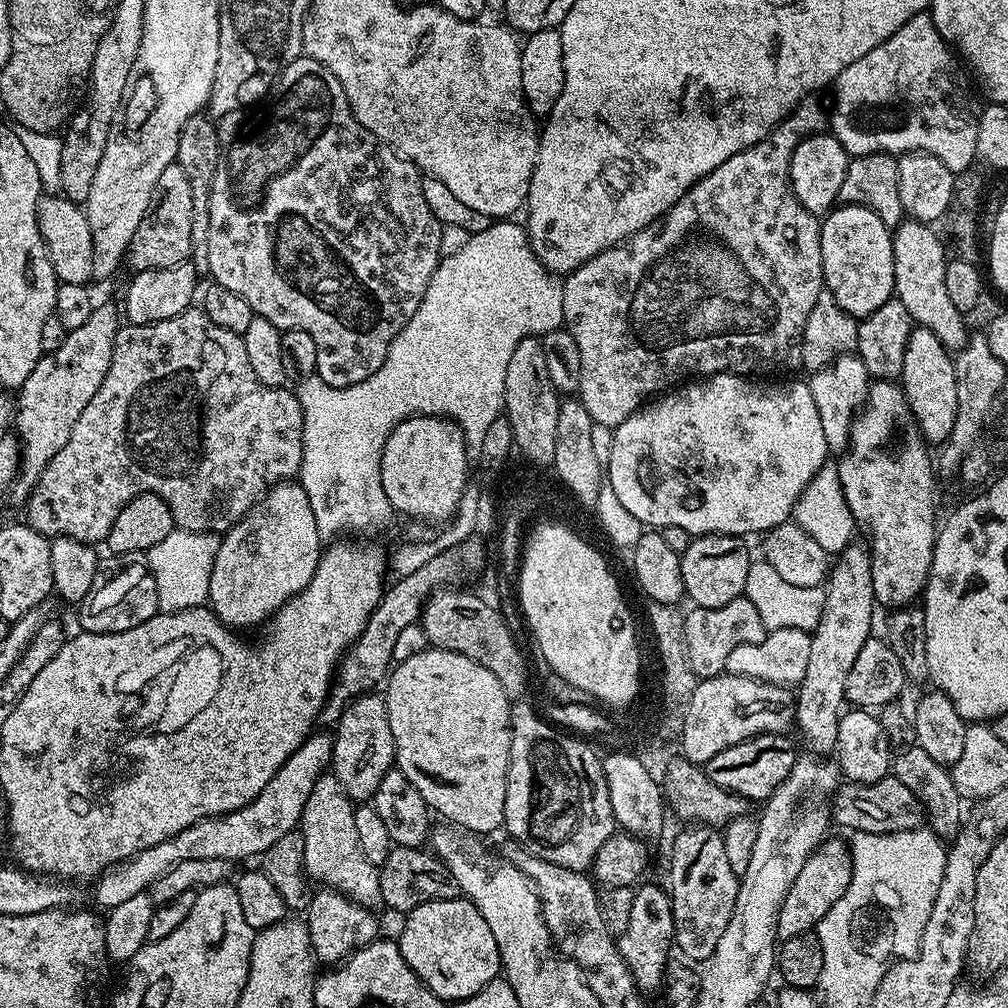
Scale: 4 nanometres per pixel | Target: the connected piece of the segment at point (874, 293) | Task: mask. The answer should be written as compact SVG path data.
M840 204L823 217L820 225L822 270L826 290L834 294L834 302L850 315L863 318L874 314L878 306L893 299L894 250L893 233L874 214L860 204Z

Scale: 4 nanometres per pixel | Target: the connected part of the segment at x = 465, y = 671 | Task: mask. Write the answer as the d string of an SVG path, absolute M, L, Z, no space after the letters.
M426 646L418 654L414 654L414 658L399 661L389 671L386 677L386 687L383 689L382 695L388 721L390 722L390 734L394 734L394 746L396 747L395 767L400 768L402 774L406 774L406 778L410 778L410 782L414 782L414 786L418 786L418 794L422 794L422 798L427 802L429 809L435 815L437 812L438 815L445 816L448 819L445 821L449 825L455 826L465 833L501 831L504 828L504 811L506 810L508 763L512 753L512 704L508 699L506 690L502 690L498 678L494 678L494 674L490 674L490 670L486 670L486 666L478 666L478 662L474 662L462 654L454 654L445 648Z

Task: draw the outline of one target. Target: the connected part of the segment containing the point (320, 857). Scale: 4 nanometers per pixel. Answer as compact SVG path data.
M325 774L314 782L314 790L310 798L306 798L306 810L302 810L298 825L302 841L305 842L305 870L313 881L321 880L321 885L376 910L382 904L380 869L366 862L366 854L362 854L362 846L358 846L358 834L354 827L356 809L357 805L345 794L342 782L338 782L336 776Z

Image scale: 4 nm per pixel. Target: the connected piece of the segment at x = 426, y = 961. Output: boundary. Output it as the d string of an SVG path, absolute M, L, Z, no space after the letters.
M435 900L418 906L403 917L404 929L398 935L402 958L435 996L455 1002L478 994L482 986L501 975L498 942L486 926L486 918L468 900Z

